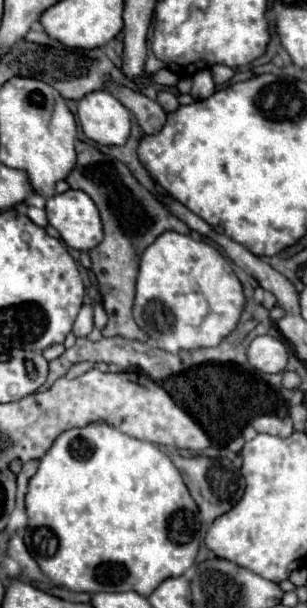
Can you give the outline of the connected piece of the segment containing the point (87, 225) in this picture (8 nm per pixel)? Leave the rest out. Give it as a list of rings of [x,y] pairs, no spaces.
[[[68,189],[66,193],[54,195],[52,199],[46,201],[46,215],[48,215],[48,223],[60,233],[64,243],[72,249],[90,251],[102,241],[100,215],[96,211],[96,205],[92,203],[92,199],[88,199],[88,195],[84,195],[84,191]]]

